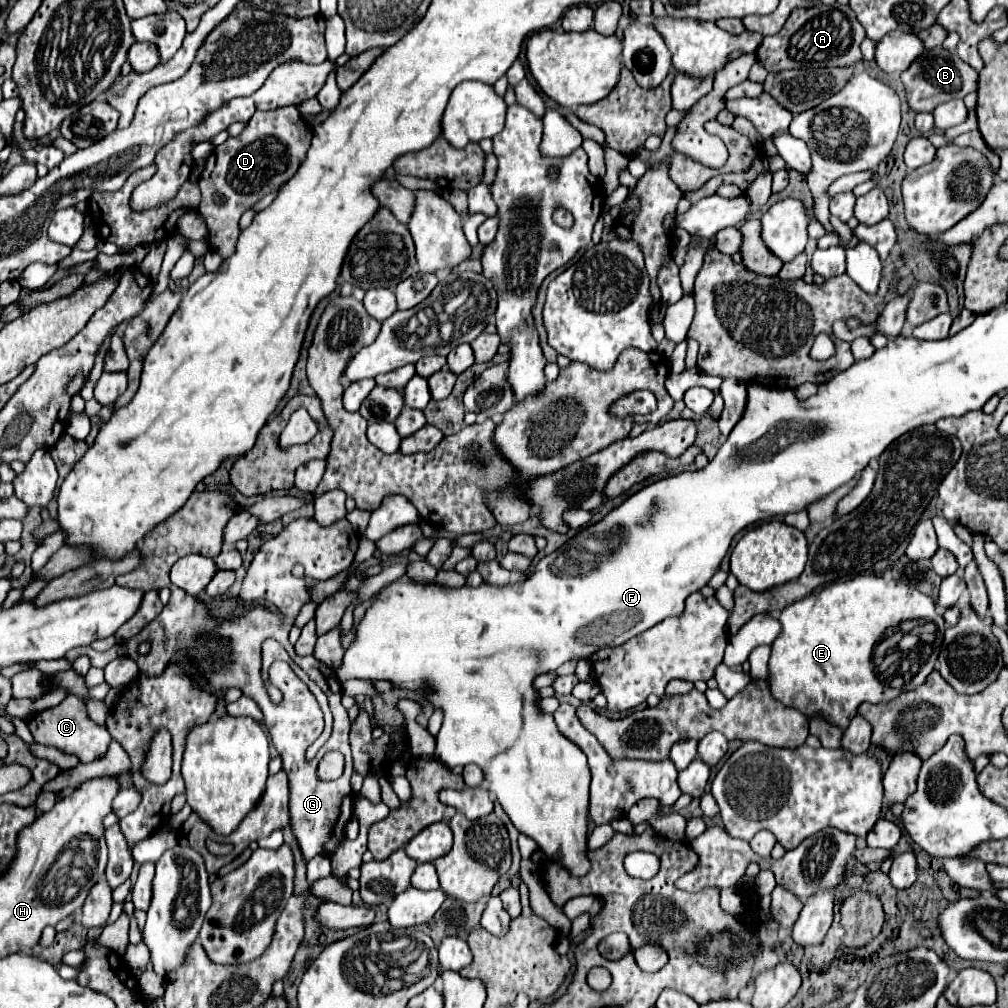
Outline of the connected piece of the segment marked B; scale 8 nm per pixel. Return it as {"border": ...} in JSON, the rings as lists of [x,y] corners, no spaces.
{"border":[[[943,47],[923,51],[923,55],[901,75],[901,81],[905,85],[907,103],[913,111],[933,111],[945,101],[963,99],[967,93],[977,91],[977,73],[965,61],[961,61],[951,51],[945,51]]]}

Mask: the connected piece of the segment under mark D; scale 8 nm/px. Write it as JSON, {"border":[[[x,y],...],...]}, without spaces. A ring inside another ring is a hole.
{"border":[[[279,107],[275,111],[257,111],[243,133],[229,137],[223,145],[215,147],[207,159],[207,167],[201,173],[201,205],[199,213],[203,215],[209,227],[209,245],[223,259],[235,251],[239,237],[239,217],[251,209],[261,197],[271,191],[277,191],[285,181],[295,175],[311,143],[311,127],[305,125],[297,107]],[[221,191],[225,201],[221,207],[213,203],[213,193]]]}

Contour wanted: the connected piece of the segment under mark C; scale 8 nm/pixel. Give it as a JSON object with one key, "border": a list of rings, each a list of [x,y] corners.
{"border":[[[67,695],[57,707],[45,709],[41,713],[37,713],[37,717],[31,717],[27,721],[31,735],[35,739],[35,743],[43,743],[49,747],[55,747],[63,753],[71,753],[77,755],[79,759],[83,759],[83,763],[87,761],[95,761],[97,757],[105,755],[111,735],[107,733],[105,727],[95,725],[89,717],[87,717],[87,709],[85,709],[85,701],[77,695]]]}

